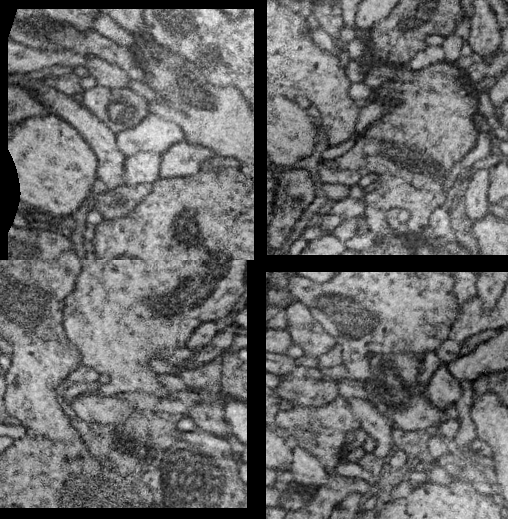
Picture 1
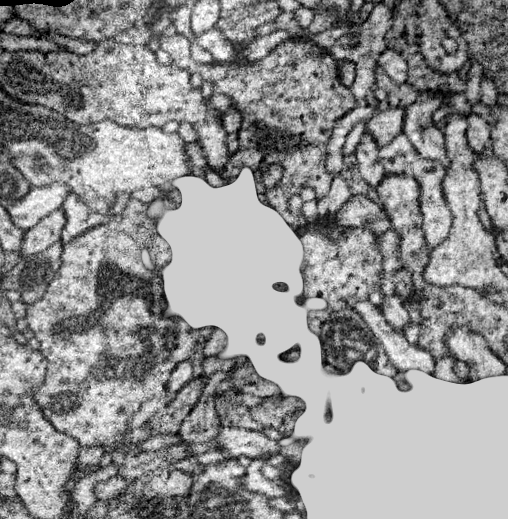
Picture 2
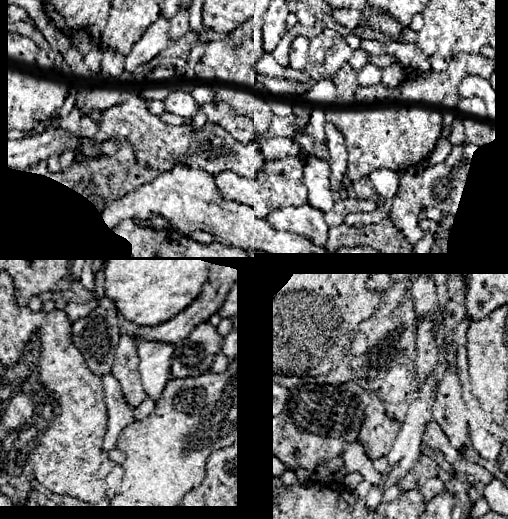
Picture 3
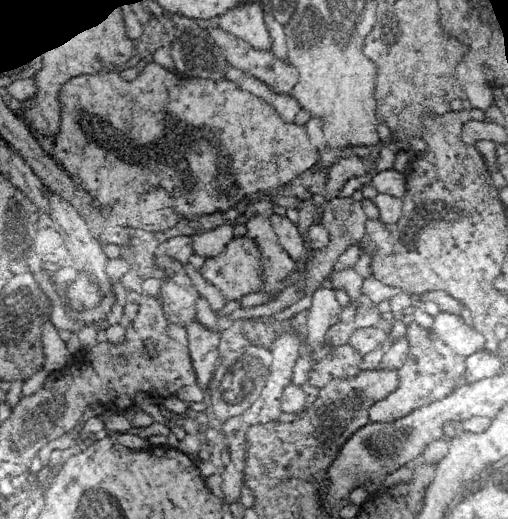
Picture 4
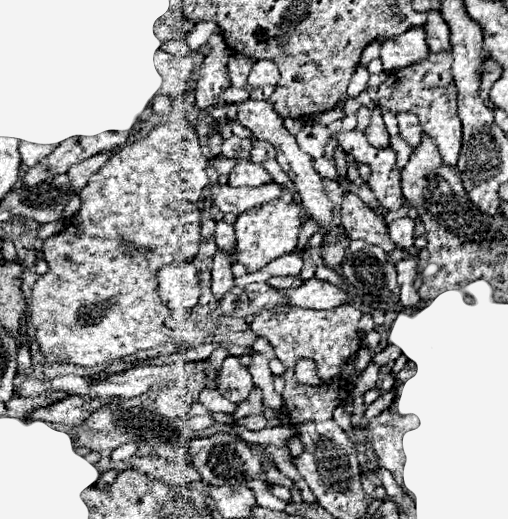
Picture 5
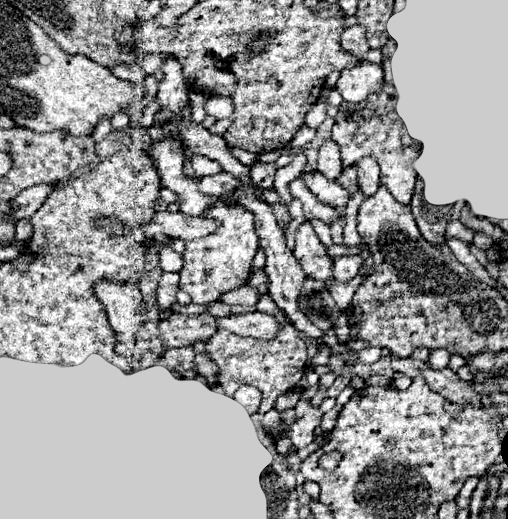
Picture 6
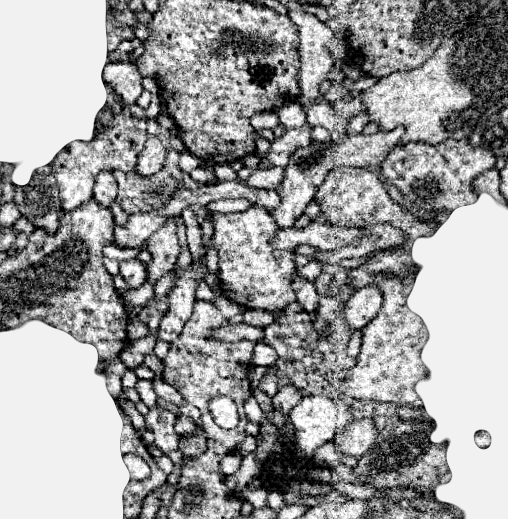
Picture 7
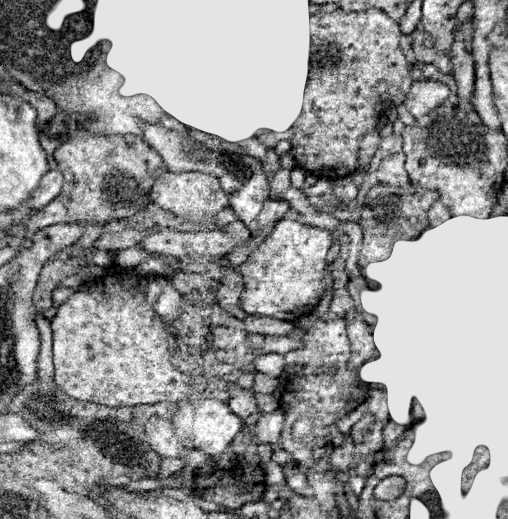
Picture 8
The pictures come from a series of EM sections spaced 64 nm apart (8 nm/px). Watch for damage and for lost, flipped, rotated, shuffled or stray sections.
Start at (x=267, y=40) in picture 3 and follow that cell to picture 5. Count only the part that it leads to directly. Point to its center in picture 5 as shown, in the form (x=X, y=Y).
(x=247, y=175)

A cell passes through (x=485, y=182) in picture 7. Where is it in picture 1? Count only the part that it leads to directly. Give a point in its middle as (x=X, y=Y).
(x=154, y=135)

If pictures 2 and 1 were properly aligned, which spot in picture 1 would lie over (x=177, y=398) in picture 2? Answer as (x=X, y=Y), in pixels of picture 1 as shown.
(x=187, y=349)

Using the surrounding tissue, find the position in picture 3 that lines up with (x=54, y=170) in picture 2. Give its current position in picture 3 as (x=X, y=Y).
(x=178, y=411)

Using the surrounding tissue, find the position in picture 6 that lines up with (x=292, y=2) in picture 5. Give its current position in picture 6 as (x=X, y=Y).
(x=255, y=35)

